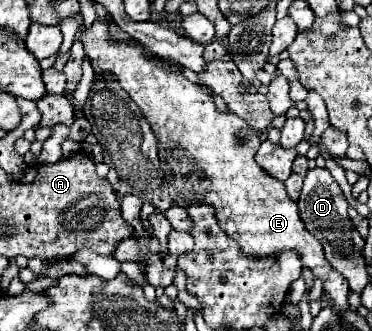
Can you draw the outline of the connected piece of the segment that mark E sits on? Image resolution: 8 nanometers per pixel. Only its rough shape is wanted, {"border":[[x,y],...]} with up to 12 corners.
{"border":[[97,18],[79,38],[147,118],[173,204],[211,204],[245,254],[297,250],[349,286],[255,162],[257,132]]}

